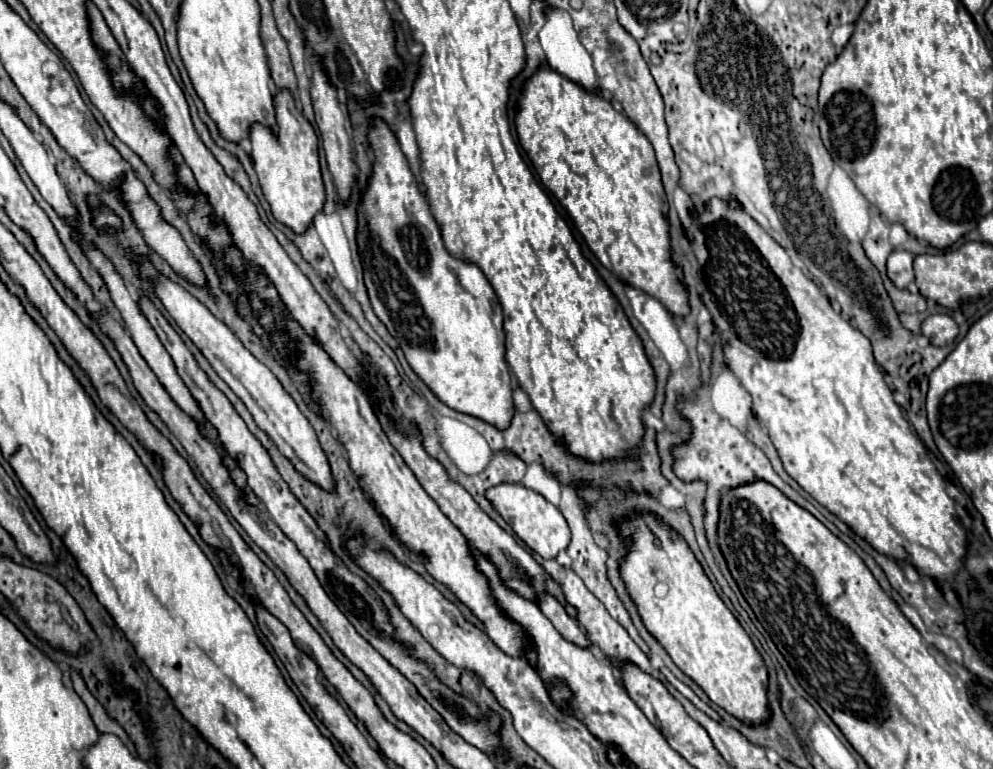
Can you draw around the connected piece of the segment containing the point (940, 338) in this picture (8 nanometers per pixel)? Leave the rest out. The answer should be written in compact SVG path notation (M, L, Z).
M936 313L926 317L926 321L922 323L922 335L926 335L932 345L948 345L956 339L958 325L950 315Z

